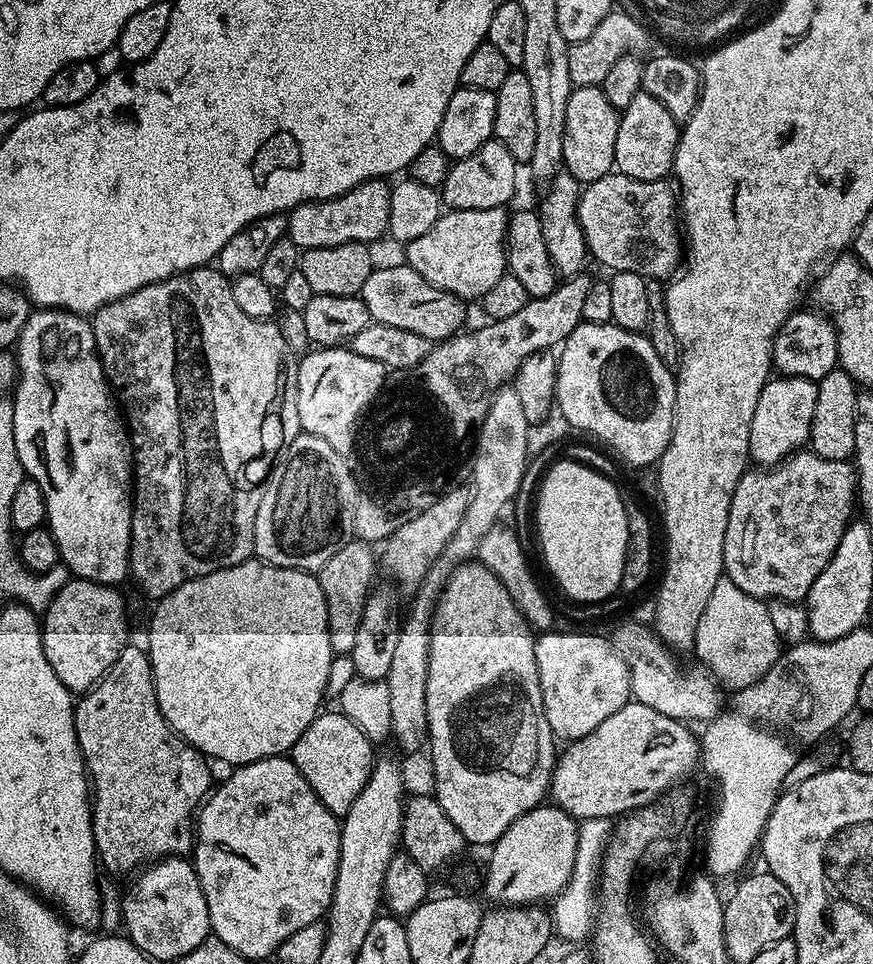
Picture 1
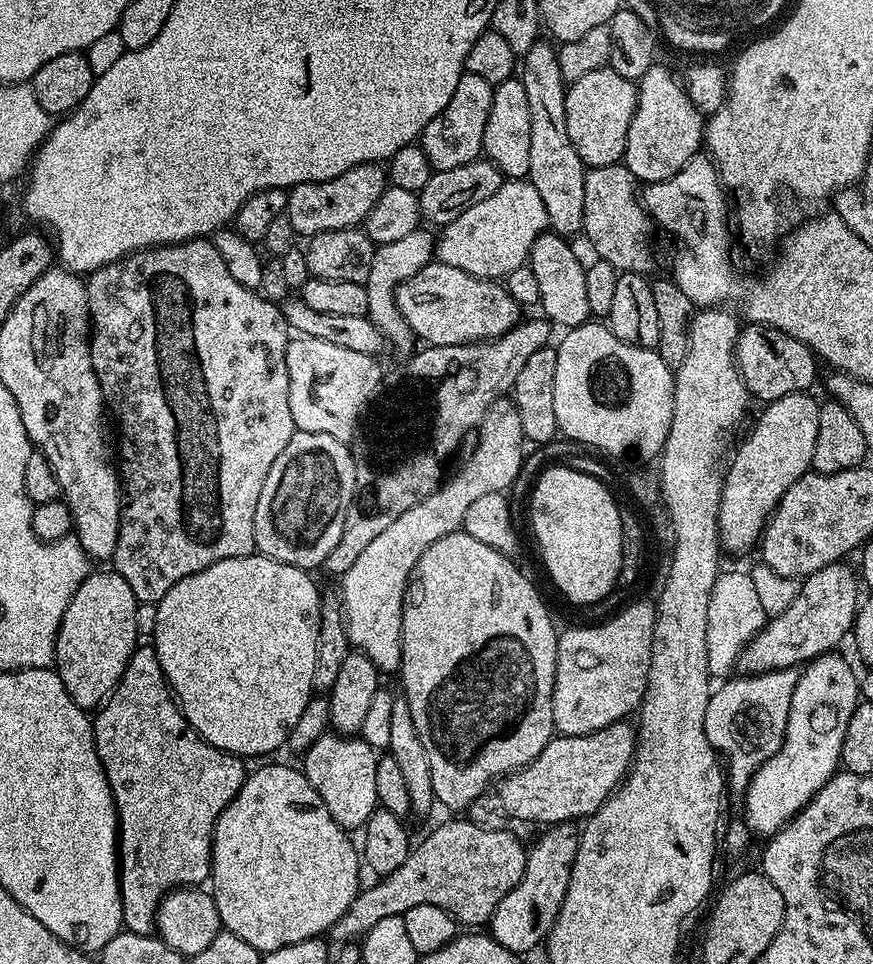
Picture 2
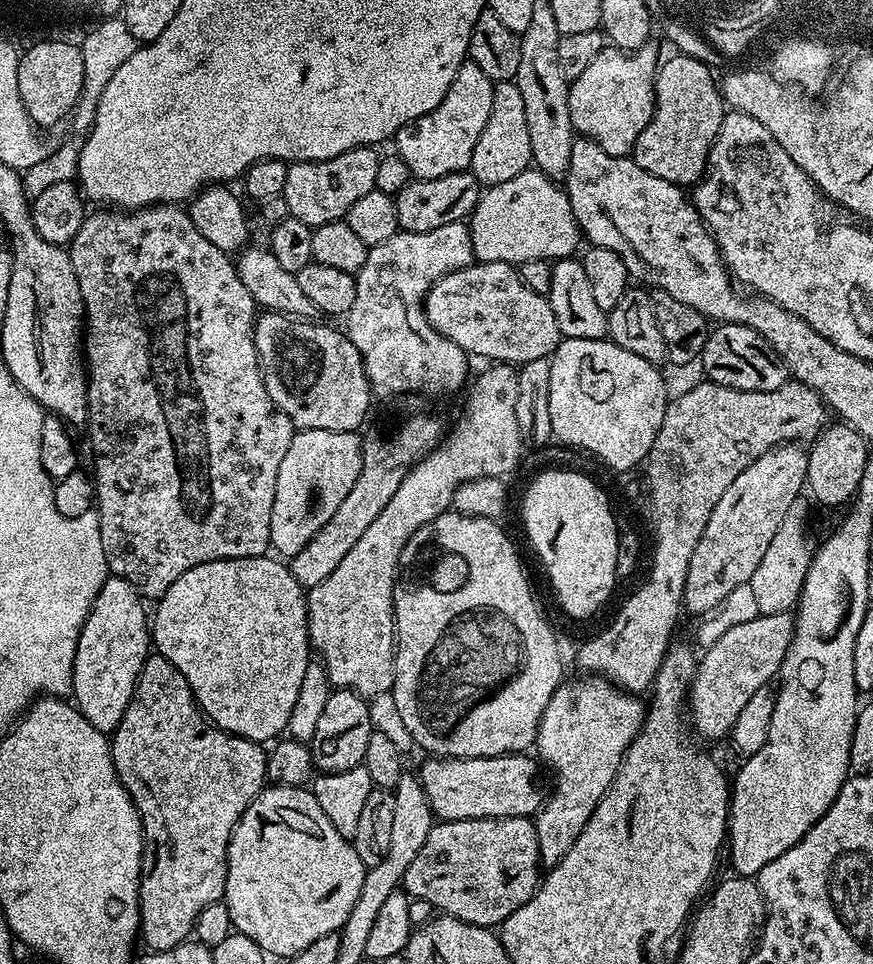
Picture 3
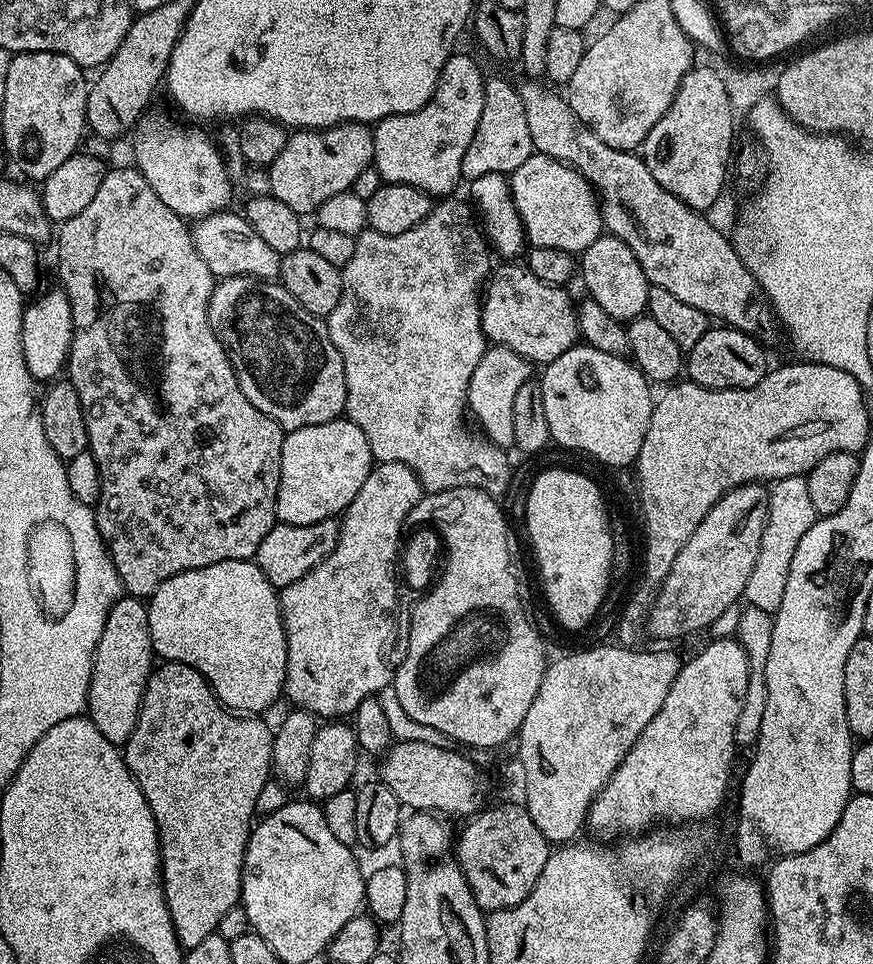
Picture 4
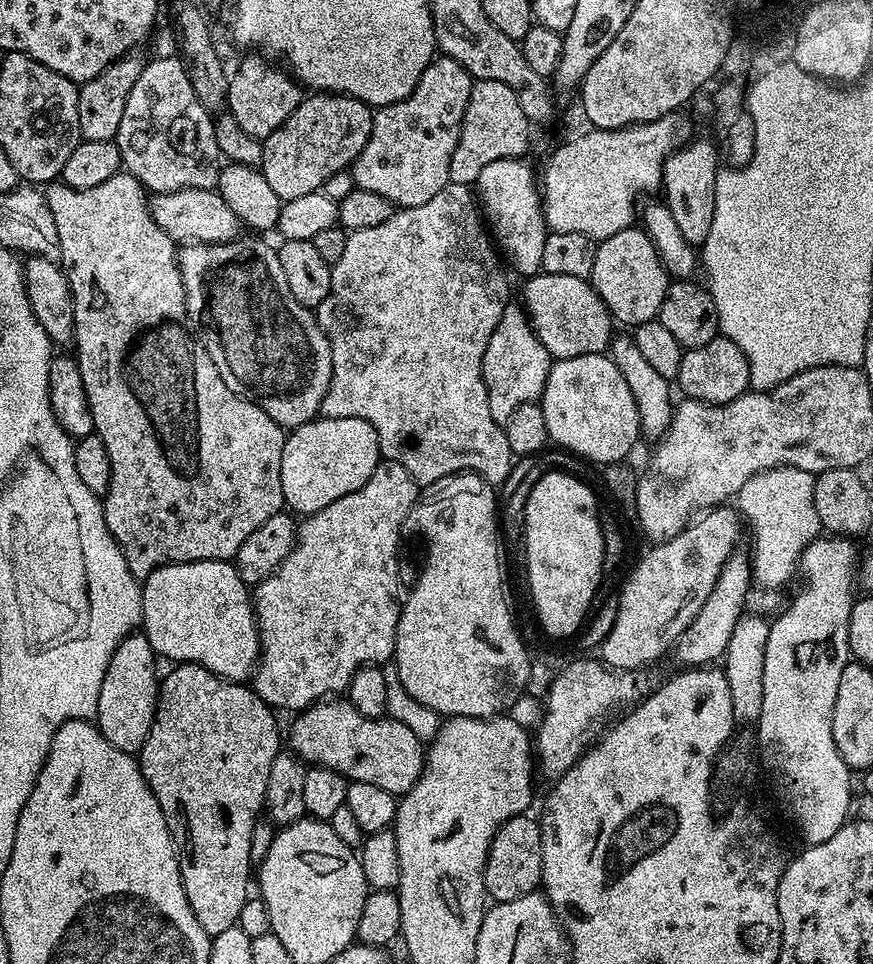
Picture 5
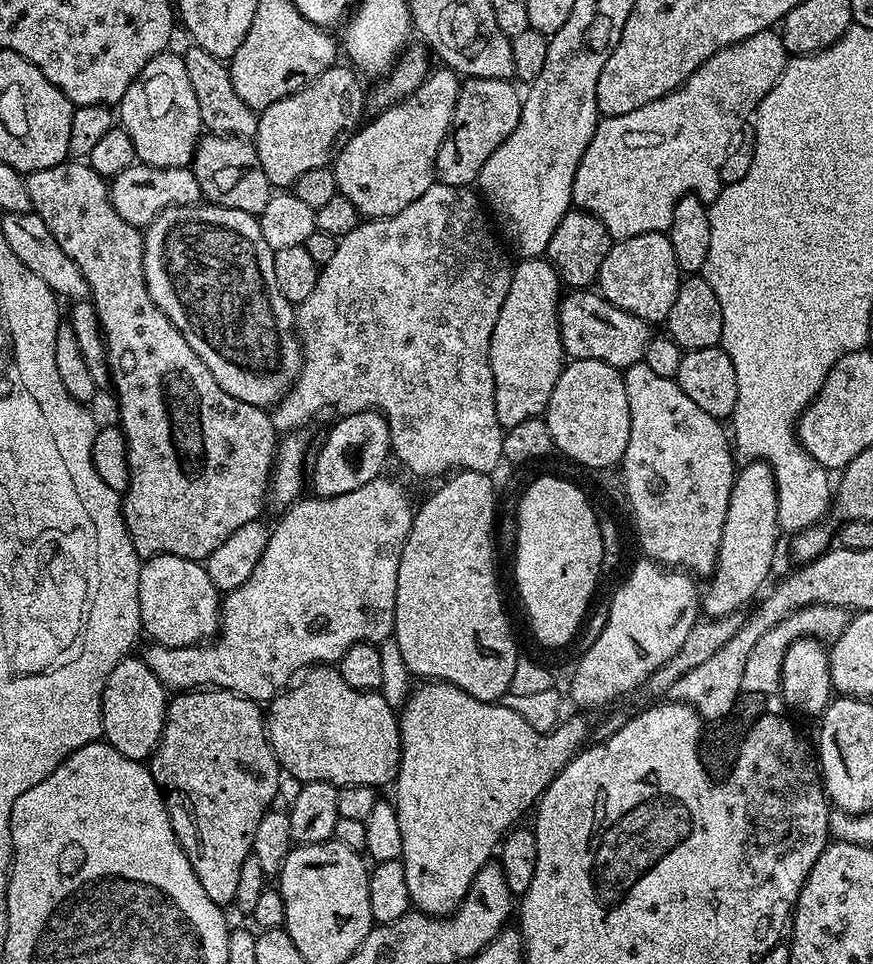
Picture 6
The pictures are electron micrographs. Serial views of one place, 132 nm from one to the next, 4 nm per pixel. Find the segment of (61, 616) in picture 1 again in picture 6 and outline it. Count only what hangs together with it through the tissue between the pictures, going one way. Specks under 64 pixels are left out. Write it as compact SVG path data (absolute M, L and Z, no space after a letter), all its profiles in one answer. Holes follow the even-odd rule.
M136 654L125 656L118 662L118 666L114 666L114 670L110 670L104 687L103 739L114 746L118 754L131 760L147 761L160 741L169 699L164 683L153 674L150 666L146 666L144 659Z

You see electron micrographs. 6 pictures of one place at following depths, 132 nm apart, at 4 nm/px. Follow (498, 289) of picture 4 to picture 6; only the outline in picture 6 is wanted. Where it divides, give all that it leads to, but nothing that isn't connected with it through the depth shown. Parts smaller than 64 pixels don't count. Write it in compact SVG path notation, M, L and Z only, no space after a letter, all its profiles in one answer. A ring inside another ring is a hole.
M572 290L560 301L560 337L565 357L572 360L597 360L621 370L634 366L643 361L646 346L654 338L654 332L648 328L651 328L649 321L614 306L596 290Z

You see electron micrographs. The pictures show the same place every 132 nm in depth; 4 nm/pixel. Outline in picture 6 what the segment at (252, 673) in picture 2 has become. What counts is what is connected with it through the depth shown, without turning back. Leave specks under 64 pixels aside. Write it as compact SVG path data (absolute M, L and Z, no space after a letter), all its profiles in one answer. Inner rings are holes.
M150 556L140 565L138 578L138 602L140 603L140 627L149 641L171 648L190 646L215 637L222 615L222 593L210 582L210 574L198 560L177 556Z

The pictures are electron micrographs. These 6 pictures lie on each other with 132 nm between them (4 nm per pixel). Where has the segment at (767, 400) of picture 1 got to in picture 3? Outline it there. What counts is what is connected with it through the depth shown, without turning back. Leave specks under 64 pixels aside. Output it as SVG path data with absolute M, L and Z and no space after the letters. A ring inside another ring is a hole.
M799 443L778 444L750 462L726 486L726 494L718 498L718 506L714 506L714 514L710 514L698 546L690 554L690 570L686 570L683 607L687 611L689 608L696 618L715 612L730 590L751 581L754 570L762 562L762 554L766 554L778 526L782 526L782 518L805 491L807 465L807 451Z

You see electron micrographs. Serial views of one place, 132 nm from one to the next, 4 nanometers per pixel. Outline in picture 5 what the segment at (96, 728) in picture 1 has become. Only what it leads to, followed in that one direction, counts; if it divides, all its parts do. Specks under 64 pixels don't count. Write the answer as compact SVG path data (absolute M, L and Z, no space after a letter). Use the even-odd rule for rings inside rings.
M177 663L168 673L163 673L162 679L158 684L156 693L156 713L154 722L150 726L150 734L146 734L146 742L141 746L138 753L138 763L154 798L158 798L158 806L173 821L188 827L188 841L182 844L180 858L180 880L184 883L186 898L190 902L190 910L194 910L194 918L198 918L198 924L202 930L210 937L222 934L222 930L230 930L237 927L242 914L242 906L250 899L248 892L248 879L253 879L254 865L250 858L250 830L254 830L254 822L261 815L264 808L264 795L266 794L266 778L270 778L270 765L274 758L282 751L282 728L276 725L277 713L265 700L252 691L247 683L234 680L223 680L221 676L214 675L210 670L206 670L197 664Z

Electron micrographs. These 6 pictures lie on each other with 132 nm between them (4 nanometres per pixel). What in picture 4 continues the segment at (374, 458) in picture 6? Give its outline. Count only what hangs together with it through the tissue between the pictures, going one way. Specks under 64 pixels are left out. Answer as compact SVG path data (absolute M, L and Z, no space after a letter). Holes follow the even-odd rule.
M341 418L322 422L318 426L291 429L282 442L280 485L276 499L277 521L294 526L310 526L314 522L339 517L350 506L350 502L354 502L354 494L362 490L362 482L366 482L373 467L370 442L366 442L366 434L362 434L352 420Z

